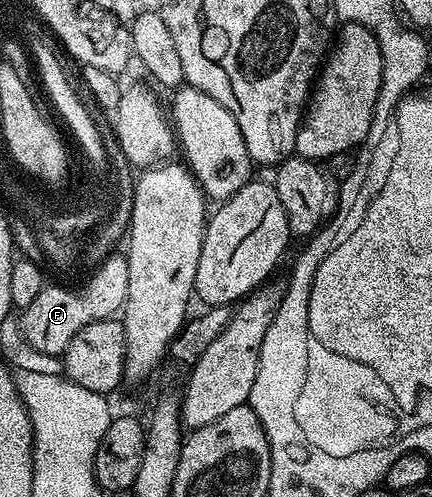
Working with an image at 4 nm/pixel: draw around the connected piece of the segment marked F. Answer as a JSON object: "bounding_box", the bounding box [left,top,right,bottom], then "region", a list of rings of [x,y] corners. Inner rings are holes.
{"bounding_box":[19,254,128,357],"region":[[[113,254],[102,261],[92,272],[93,276],[81,288],[63,288],[60,284],[49,283],[19,313],[20,328],[24,331],[24,340],[36,352],[44,356],[63,357],[70,342],[90,322],[111,320],[123,309],[128,300],[128,262],[123,255]]]}

